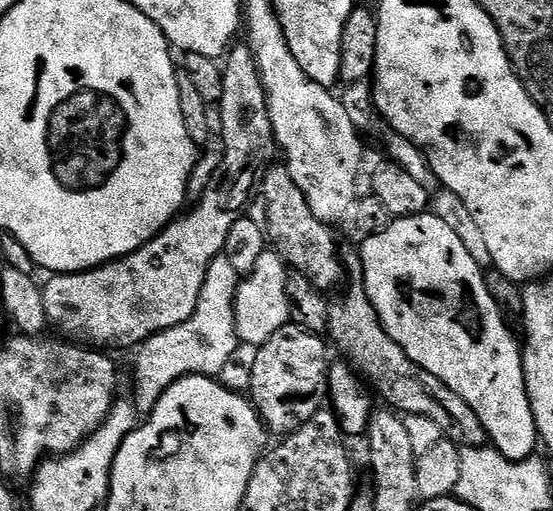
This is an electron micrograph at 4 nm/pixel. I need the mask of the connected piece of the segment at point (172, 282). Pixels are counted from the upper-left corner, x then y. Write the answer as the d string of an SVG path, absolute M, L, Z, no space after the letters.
M235 46L230 49L226 60L227 69L223 72L223 97L220 98L217 108L217 114L223 120L223 167L215 183L204 194L199 204L190 209L192 212L188 216L183 214L172 220L159 235L154 236L150 242L143 244L135 252L119 260L112 260L110 264L91 268L88 272L52 275L51 281L42 285L45 314L50 327L60 328L64 332L62 333L64 337L96 350L131 347L134 349L146 343L151 336L159 335L171 327L181 326L196 310L210 264L227 248L229 230L233 230L235 223L244 215L243 207L246 206L251 191L254 188L256 191L261 173L274 161L271 159L275 154L277 156L273 122L270 121L266 92L255 61L255 53L250 47Z

